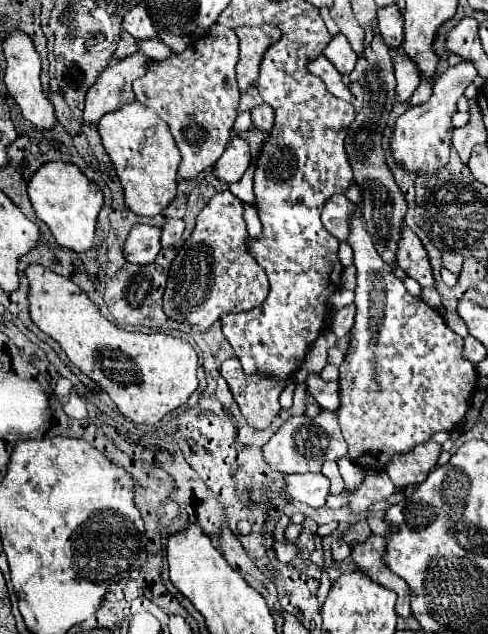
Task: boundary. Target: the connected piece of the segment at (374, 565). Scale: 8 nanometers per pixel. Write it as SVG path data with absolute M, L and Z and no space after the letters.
M370 536L364 544L354 544L352 546L352 560L356 562L356 566L360 570L364 570L372 580L376 580L378 584L382 584L384 588L390 588L398 594L398 602L396 602L396 614L398 616L412 616L410 610L410 590L406 586L406 582L402 578L398 578L384 562L384 548L386 548L386 540L382 536Z

